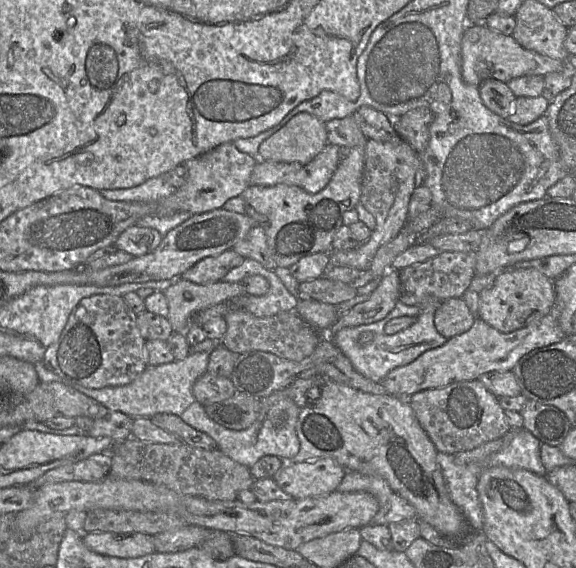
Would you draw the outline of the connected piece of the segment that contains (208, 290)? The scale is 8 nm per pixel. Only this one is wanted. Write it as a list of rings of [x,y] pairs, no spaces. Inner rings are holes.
[[[181,279],[163,292],[168,302],[167,316],[173,332],[185,333],[191,325],[191,317],[206,308],[244,294],[239,282],[217,281],[196,284]]]

